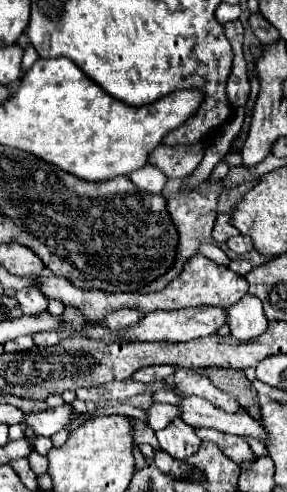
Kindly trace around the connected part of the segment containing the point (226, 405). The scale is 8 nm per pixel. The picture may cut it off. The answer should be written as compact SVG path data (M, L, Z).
M177 368L173 374L173 382L175 382L175 390L185 396L189 396L189 394L201 396L229 412L239 410L239 402L233 396L229 396L223 390L219 390L217 386L213 386L213 382L205 374L199 374L193 368Z

